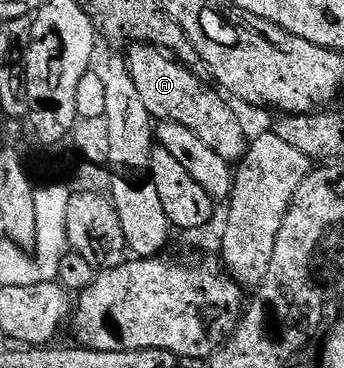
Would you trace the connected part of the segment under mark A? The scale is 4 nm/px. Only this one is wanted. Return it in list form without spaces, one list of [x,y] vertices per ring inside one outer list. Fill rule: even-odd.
[[[133,42],[129,47],[132,48],[126,54],[128,72],[149,111],[161,111],[164,114],[161,116],[186,125],[186,129],[198,133],[198,137],[202,137],[202,141],[206,141],[206,145],[210,145],[218,157],[240,161],[245,156],[244,127],[231,107],[233,104],[211,82],[203,83],[193,68],[184,66],[179,59],[153,44]]]

